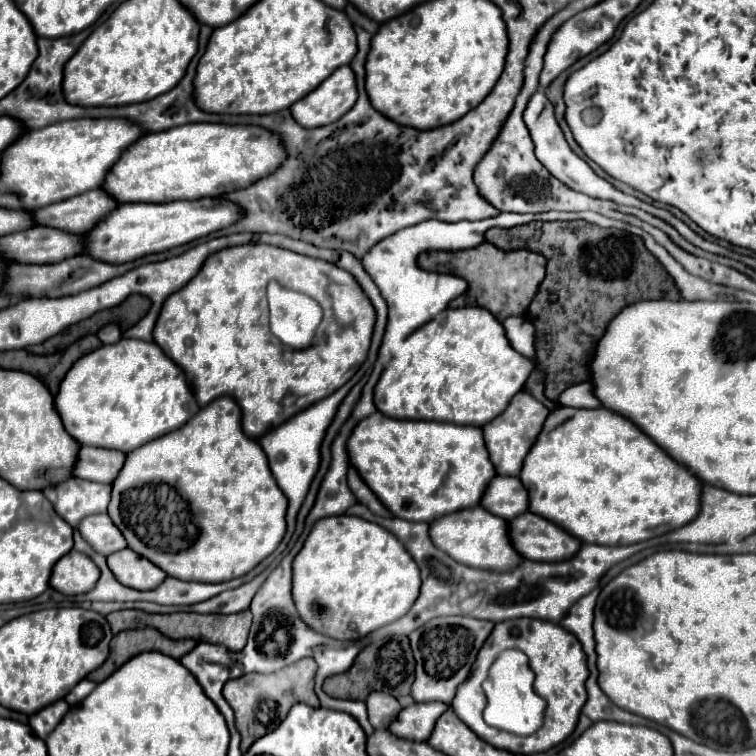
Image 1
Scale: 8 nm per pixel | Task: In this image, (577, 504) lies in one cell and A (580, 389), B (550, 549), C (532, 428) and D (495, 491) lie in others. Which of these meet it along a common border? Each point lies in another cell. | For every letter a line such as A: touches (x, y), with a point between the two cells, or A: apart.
A: touches (580, 407)
B: touches (556, 524)
C: touches (533, 443)
D: touches (525, 488)

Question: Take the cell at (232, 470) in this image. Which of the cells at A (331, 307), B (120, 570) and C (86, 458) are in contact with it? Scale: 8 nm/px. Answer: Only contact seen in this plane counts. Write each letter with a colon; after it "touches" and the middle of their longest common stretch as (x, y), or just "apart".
A: touches (241, 413)
B: touches (149, 560)
C: touches (121, 469)

